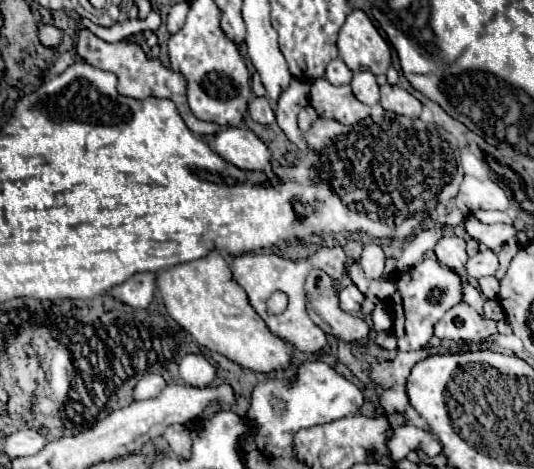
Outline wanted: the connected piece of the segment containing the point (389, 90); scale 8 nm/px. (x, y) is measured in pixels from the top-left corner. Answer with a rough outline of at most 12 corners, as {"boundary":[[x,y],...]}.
{"boundary":[[398,85],[380,87],[386,111],[418,117],[422,103]]}

